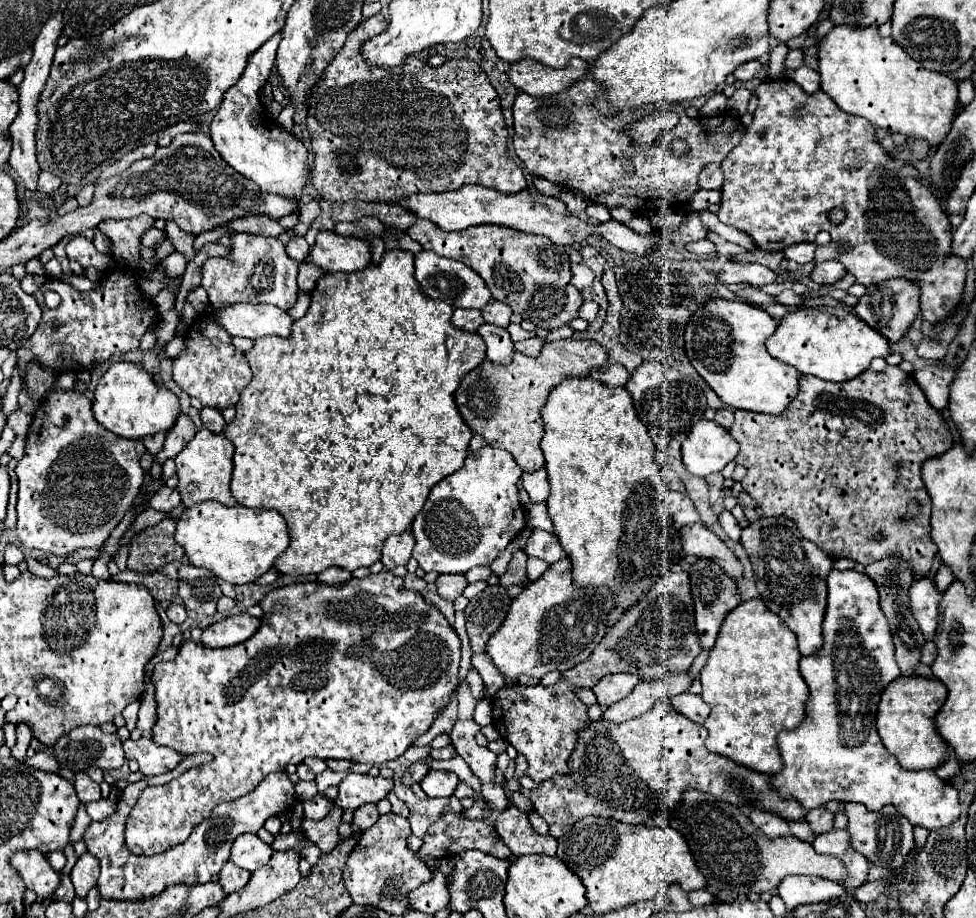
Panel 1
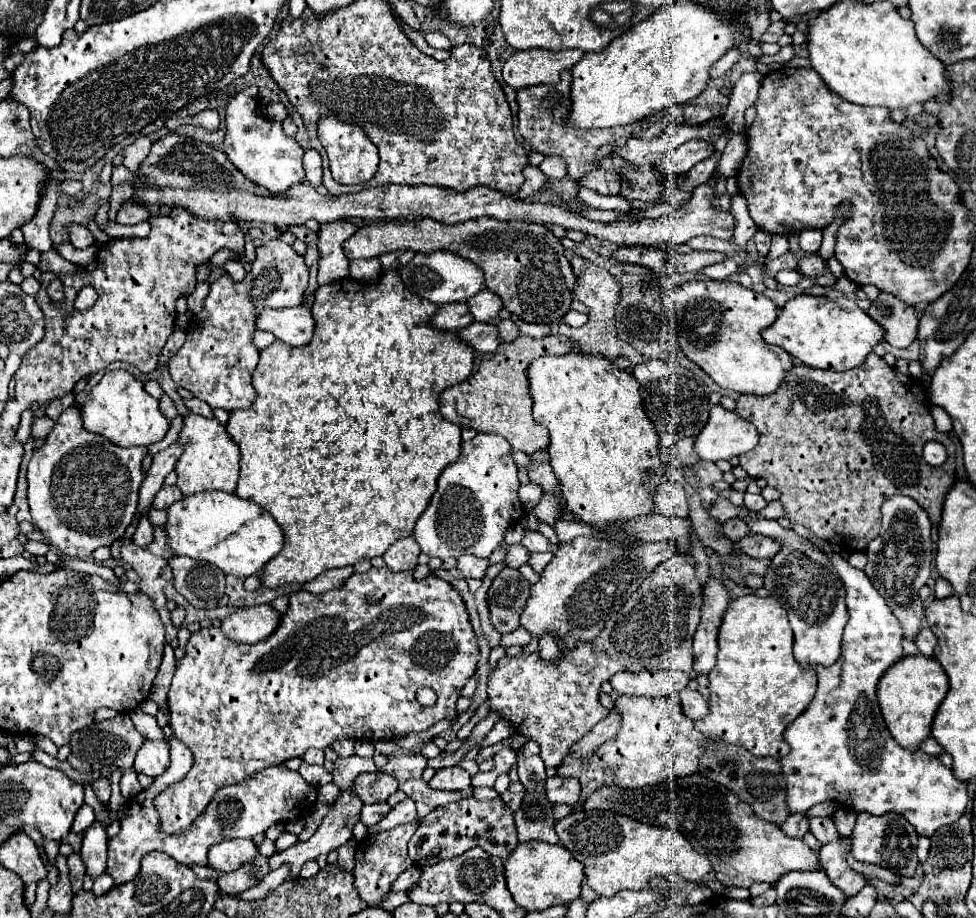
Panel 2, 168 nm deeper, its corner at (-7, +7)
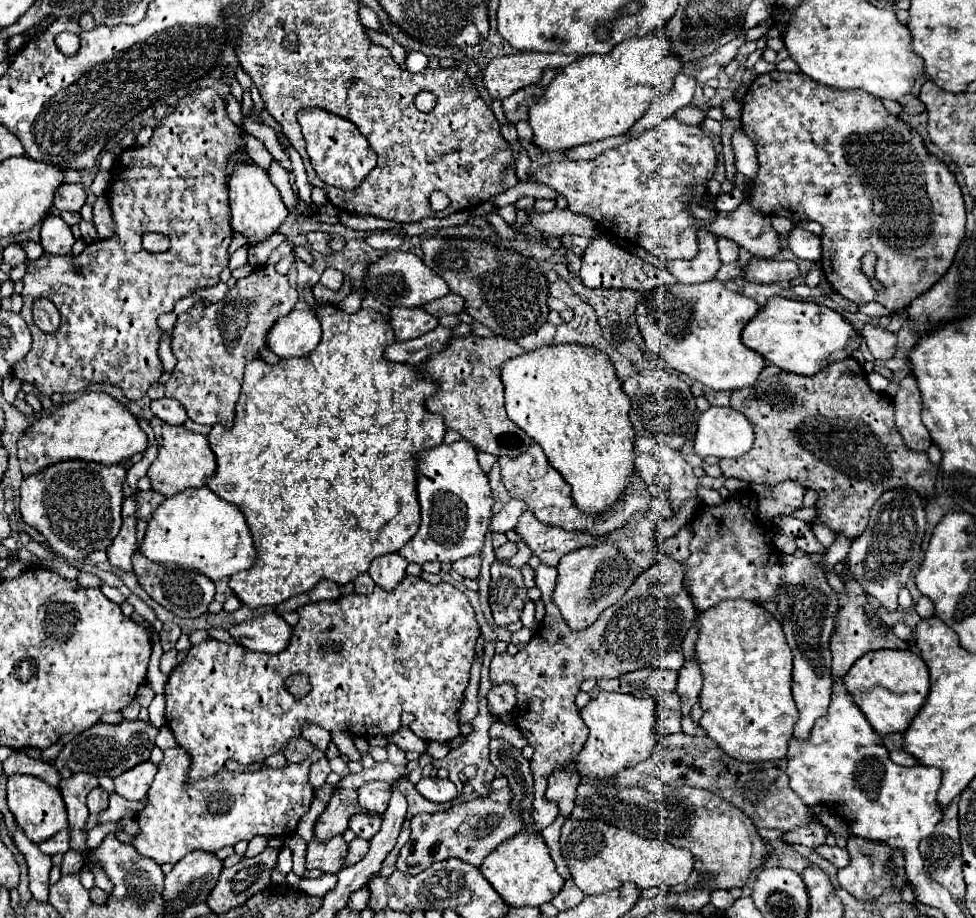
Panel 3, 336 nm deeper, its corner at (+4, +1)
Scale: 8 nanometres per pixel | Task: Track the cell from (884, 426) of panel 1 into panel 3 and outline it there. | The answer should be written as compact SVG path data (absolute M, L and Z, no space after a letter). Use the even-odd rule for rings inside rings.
M846 358L846 360L842 360L842 362L828 364L828 366L822 368L816 376L796 376L796 374L792 374L792 372L784 372L784 370L780 370L780 368L772 366L772 364L768 364L768 366L760 372L756 384L732 392L730 404L736 406L740 412L744 412L746 418L758 418L758 424L754 422L754 446L752 446L752 450L746 452L744 456L740 456L740 458L722 458L722 460L718 462L722 474L724 474L726 478L738 478L738 480L744 480L744 482L748 482L748 484L778 484L778 482L784 482L784 480L798 480L800 484L804 484L804 488L818 490L818 504L816 504L816 508L818 508L818 522L828 524L828 526L830 526L834 532L838 532L838 534L844 532L848 538L860 536L860 534L864 532L866 524L868 524L868 514L870 514L872 504L874 504L874 502L882 496L882 492L886 492L888 488L898 488L898 486L908 484L908 486L916 488L916 490L920 492L920 496L924 496L924 498L932 498L932 496L934 496L936 466L930 464L930 460L928 460L926 454L908 452L908 448L904 448L904 444L902 444L904 440L902 440L900 432L898 432L896 426L894 426L894 406L892 406L892 400L890 400L886 394L880 396L878 392L874 392L874 390L868 386L866 374L864 374L862 366L860 366L854 358Z

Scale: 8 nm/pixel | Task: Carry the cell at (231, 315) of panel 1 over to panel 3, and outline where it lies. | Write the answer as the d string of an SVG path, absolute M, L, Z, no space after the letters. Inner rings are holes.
M292 310L288 316L282 316L274 328L268 332L268 346L274 354L278 354L280 358L294 358L294 356L308 356L320 342L322 338L322 330L320 330L320 320L318 316L310 310Z

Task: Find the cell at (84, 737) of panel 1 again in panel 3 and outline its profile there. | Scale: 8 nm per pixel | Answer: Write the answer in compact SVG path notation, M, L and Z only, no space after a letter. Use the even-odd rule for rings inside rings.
M122 720L120 724L104 724L98 722L90 730L74 736L66 742L64 750L52 762L58 770L70 768L72 772L88 772L94 776L110 776L116 778L122 772L134 768L140 762L150 758L150 750L154 748L154 740L158 736L158 728L144 720Z

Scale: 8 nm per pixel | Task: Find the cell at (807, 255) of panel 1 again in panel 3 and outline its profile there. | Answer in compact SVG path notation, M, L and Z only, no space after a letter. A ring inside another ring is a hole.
M792 228L790 238L788 238L788 246L796 254L796 258L804 258L804 260L818 262L820 256L822 256L820 238L814 236L808 230L802 230L802 228Z

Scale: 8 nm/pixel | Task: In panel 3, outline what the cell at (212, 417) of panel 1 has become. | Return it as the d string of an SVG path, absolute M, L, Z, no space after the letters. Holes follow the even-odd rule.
M172 398L152 400L150 410L156 418L160 418L166 424L184 424L184 420L188 420L184 408L180 408L180 402L176 402Z

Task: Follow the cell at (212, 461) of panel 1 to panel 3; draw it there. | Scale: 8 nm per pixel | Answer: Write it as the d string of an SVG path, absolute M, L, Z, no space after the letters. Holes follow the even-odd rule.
M156 418L148 420L148 424L152 426L154 432L160 432L160 436L156 436L158 456L148 468L148 478L152 482L152 490L156 490L164 496L174 496L174 494L182 492L184 488L204 486L204 480L216 472L214 454L208 446L206 436L202 436L198 432L190 432L184 426L164 424L162 420L156 420Z

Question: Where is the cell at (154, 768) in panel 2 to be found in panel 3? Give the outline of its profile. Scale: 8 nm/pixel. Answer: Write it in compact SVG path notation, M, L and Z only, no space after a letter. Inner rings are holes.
M148 760L114 778L114 792L126 800L138 802L148 794L154 776L156 776L156 766Z

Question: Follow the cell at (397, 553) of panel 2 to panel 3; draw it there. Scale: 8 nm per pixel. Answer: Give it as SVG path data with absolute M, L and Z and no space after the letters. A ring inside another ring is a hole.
M400 554L392 556L380 556L372 562L368 574L372 576L374 584L384 590L394 590L406 576L408 562Z

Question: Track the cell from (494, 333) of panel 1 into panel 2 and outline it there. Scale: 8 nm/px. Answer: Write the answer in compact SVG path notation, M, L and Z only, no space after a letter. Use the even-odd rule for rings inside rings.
M473 322L471 326L459 330L461 340L465 340L469 346L473 346L479 352L497 352L501 346L499 338L499 328L497 324L487 324L487 322Z

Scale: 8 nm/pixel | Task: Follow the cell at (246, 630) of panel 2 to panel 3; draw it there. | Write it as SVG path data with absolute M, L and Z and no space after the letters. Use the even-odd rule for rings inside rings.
M264 614L248 622L236 624L234 628L230 628L230 634L248 650L278 654L288 648L292 638L292 626L288 626L282 616Z

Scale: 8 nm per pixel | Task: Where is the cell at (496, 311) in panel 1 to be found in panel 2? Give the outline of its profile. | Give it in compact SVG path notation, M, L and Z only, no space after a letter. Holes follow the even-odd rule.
M487 288L481 290L479 294L475 294L475 298L471 298L467 304L469 304L471 314L473 314L475 320L479 320L479 322L489 322L491 318L497 318L499 312L503 310L501 298L499 298L495 292L487 290Z

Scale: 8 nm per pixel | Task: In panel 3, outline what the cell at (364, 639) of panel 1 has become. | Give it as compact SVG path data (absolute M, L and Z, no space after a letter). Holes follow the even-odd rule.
M406 576L392 592L374 588L370 596L352 594L340 600L306 604L298 614L300 622L294 626L292 642L280 654L260 654L238 648L238 644L208 640L190 646L186 660L170 674L166 684L166 724L178 744L192 756L190 780L218 772L226 760L254 764L282 752L288 740L300 736L306 720L330 732L356 732L360 738L370 738L398 732L402 728L400 716L408 712L414 716L408 728L424 742L450 742L460 736L458 710L470 680L480 630L474 608L458 588L446 582L432 586L422 578ZM294 672L310 676L312 692L302 700L296 700L284 688L286 678Z

